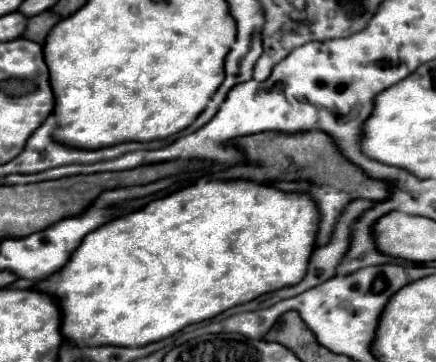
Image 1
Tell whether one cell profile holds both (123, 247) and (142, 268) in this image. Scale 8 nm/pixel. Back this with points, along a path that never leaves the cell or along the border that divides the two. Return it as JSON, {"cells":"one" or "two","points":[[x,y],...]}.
{"cells":"one","points":[[141,269]]}

